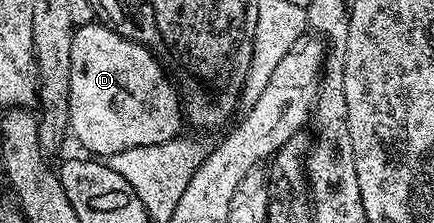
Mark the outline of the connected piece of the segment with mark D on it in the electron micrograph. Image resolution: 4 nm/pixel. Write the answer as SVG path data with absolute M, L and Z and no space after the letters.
M89 23L81 25L73 32L72 46L70 47L70 103L68 104L68 128L71 136L77 137L86 148L89 154L97 158L106 159L115 153L121 153L134 147L146 147L147 145L161 145L167 141L173 140L181 132L180 121L182 125L182 101L178 96L178 89L170 82L164 81L164 73L156 66L157 58L145 46L133 43L126 39L120 33L116 33L109 25L103 23Z

